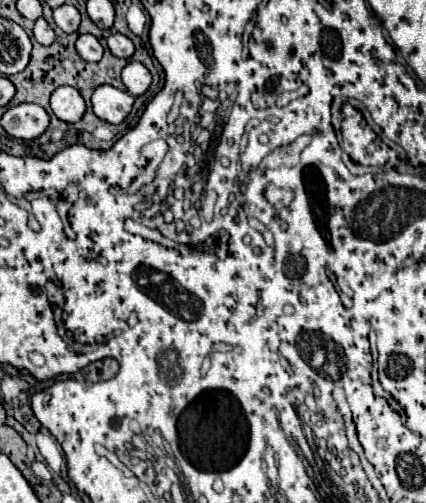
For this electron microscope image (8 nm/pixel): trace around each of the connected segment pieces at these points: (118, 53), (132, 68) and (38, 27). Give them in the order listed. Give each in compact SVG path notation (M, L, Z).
M112 34L108 40L108 48L116 58L126 58L130 60L134 54L134 44L130 38L126 38L124 34Z
M128 62L124 66L124 70L122 70L122 82L124 82L124 86L128 88L130 94L140 96L152 84L152 76L150 76L150 72L146 70L144 64L140 64L140 62Z
M38 18L38 20L34 22L34 38L36 38L40 44L50 46L50 44L56 40L56 34L54 34L54 30L48 26L48 22L46 22L44 18Z

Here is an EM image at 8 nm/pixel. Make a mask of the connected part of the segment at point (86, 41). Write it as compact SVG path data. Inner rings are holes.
M80 34L76 40L76 50L86 62L100 62L104 56L104 48L92 34Z

